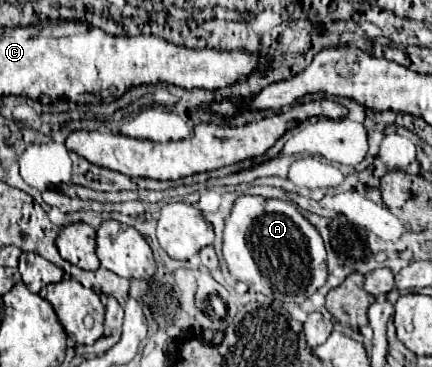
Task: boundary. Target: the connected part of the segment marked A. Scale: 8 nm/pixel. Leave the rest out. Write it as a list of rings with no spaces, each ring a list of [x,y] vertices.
[[[240,196],[232,214],[226,218],[224,228],[224,246],[222,246],[230,274],[242,282],[250,282],[256,292],[272,296],[280,302],[304,302],[318,288],[324,286],[328,278],[326,270],[326,248],[318,230],[296,210],[294,204],[284,200],[266,200],[262,196]]]

